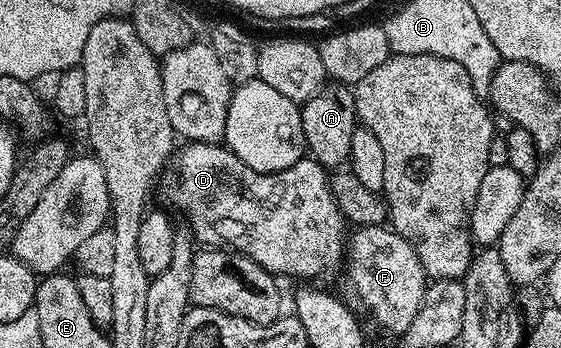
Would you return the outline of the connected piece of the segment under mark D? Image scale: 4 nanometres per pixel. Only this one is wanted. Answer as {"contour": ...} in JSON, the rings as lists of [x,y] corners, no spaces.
{"contour":[[[189,141],[183,146],[185,149],[175,154],[171,158],[170,164],[164,169],[162,174],[162,185],[164,183],[164,197],[176,209],[184,212],[184,217],[188,220],[187,228],[190,230],[193,238],[201,246],[216,247],[224,246],[236,250],[238,253],[245,253],[250,259],[254,259],[254,263],[258,263],[265,271],[273,275],[281,275],[280,273],[289,273],[292,277],[316,277],[319,273],[336,273],[341,272],[342,266],[346,261],[346,220],[342,211],[339,210],[339,203],[332,194],[329,185],[330,173],[323,165],[319,165],[312,160],[311,156],[305,155],[300,161],[294,163],[293,166],[286,167],[277,173],[259,173],[252,170],[231,152],[227,147],[220,143],[211,141]]]}

